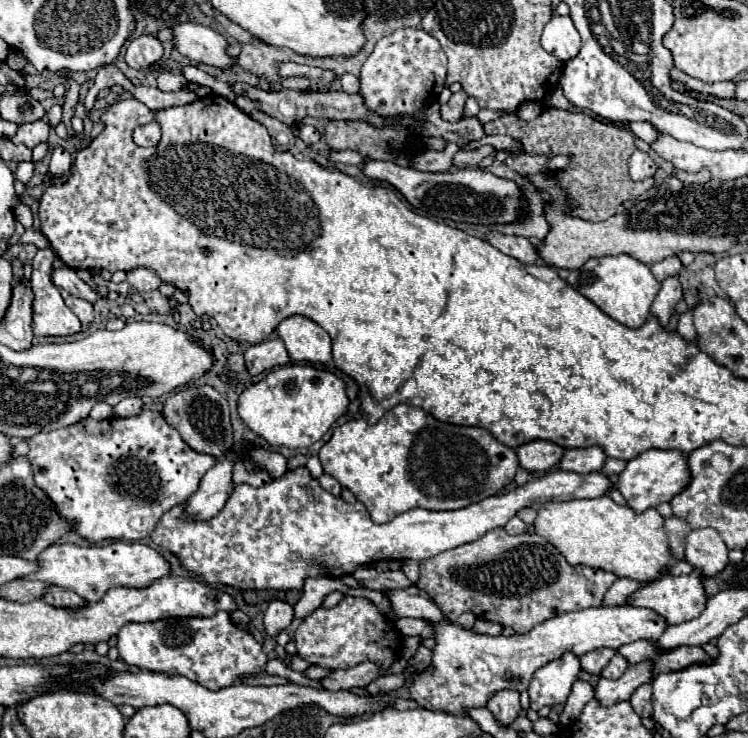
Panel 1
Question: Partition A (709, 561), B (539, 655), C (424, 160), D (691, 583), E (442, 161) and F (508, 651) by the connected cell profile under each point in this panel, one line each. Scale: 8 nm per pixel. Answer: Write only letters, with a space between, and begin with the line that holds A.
A
B F
C E
D

